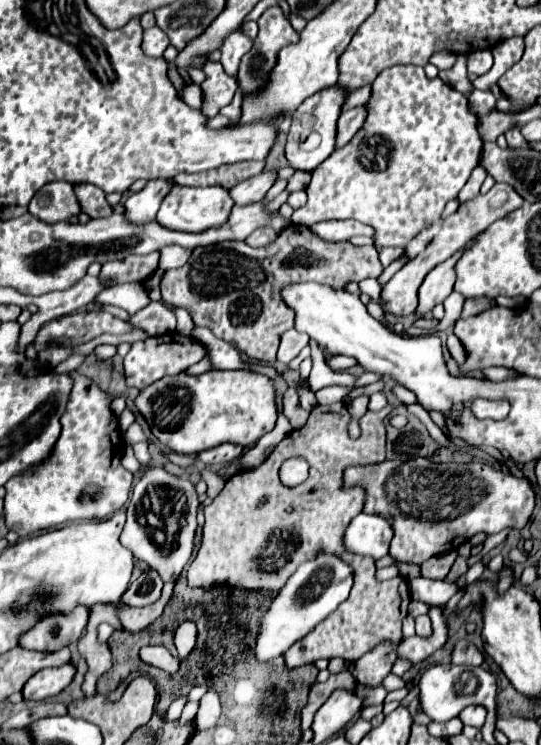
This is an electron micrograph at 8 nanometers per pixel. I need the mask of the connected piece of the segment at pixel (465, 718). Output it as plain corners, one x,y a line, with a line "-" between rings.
469,705
467,709
463,709
461,711
461,715
459,715
459,719
463,721
463,725
471,725
471,727
481,727
483,723
485,723
485,707
481,707
481,705

